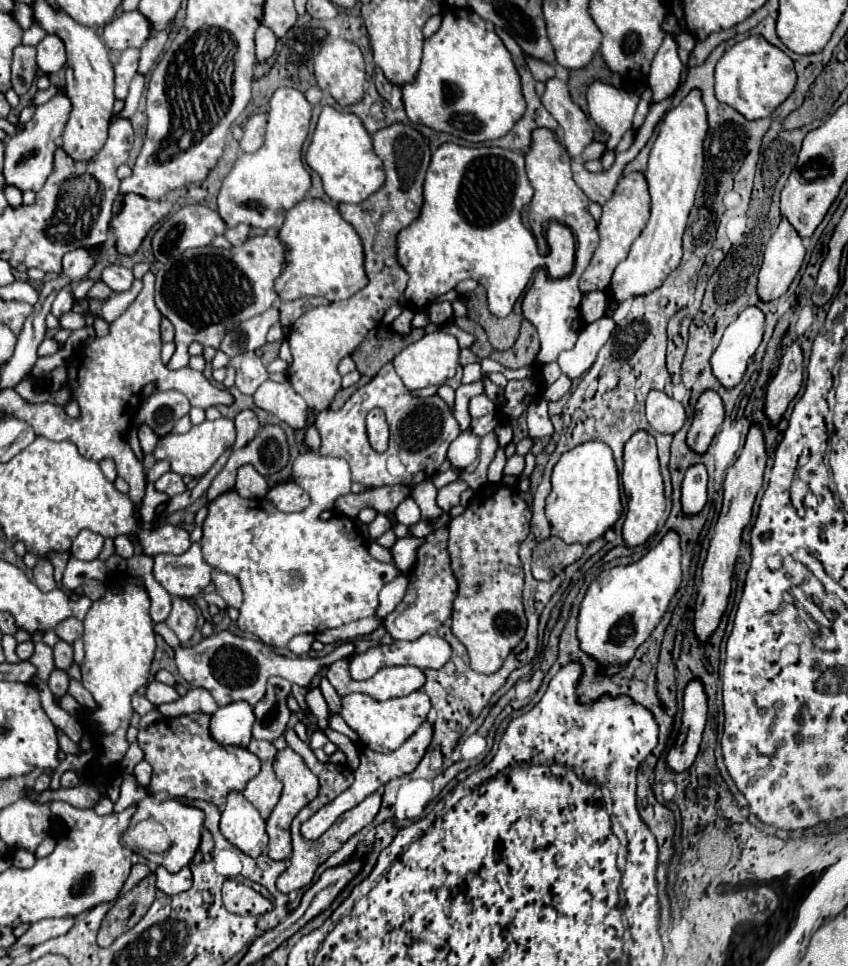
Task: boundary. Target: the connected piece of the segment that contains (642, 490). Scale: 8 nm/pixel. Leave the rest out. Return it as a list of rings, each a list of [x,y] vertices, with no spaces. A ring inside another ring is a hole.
[[[636,432],[624,446],[624,468],[622,468],[622,486],[624,494],[628,500],[628,510],[626,510],[626,520],[622,526],[624,534],[624,544],[628,548],[636,548],[644,544],[658,528],[658,522],[664,514],[666,508],[666,498],[664,498],[664,484],[660,476],[660,464],[656,456],[656,442],[648,432]]]

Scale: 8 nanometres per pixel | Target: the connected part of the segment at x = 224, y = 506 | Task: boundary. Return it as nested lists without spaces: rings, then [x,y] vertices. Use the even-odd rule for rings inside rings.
[[[300,454],[292,464],[292,479],[301,487],[304,487],[304,491],[308,492],[310,498],[312,498],[312,504],[304,510],[304,512],[296,512],[296,514],[286,514],[286,512],[280,512],[276,510],[276,506],[272,506],[272,502],[268,502],[268,498],[242,498],[238,496],[236,492],[226,492],[222,496],[218,496],[216,500],[210,502],[210,508],[208,508],[208,518],[204,520],[202,524],[202,530],[204,530],[204,536],[202,536],[202,552],[204,552],[204,560],[216,568],[216,570],[222,570],[226,574],[232,574],[240,580],[242,584],[242,590],[244,590],[244,604],[240,606],[240,618],[238,618],[238,628],[244,630],[244,632],[252,632],[256,638],[260,638],[266,646],[272,646],[272,648],[284,648],[292,636],[296,634],[306,634],[306,632],[324,632],[326,628],[336,628],[336,626],[342,626],[346,622],[352,622],[352,620],[360,620],[360,618],[370,618],[374,616],[376,612],[376,606],[378,606],[378,592],[380,588],[386,584],[386,582],[392,582],[398,574],[396,574],[396,566],[392,564],[382,564],[378,560],[374,560],[370,554],[368,554],[368,548],[366,548],[366,540],[362,538],[362,534],[358,534],[358,528],[356,528],[356,522],[350,520],[350,518],[342,518],[342,516],[334,516],[330,520],[320,520],[318,514],[322,510],[332,510],[332,502],[342,496],[342,494],[348,494],[350,492],[350,470],[348,470],[348,462],[344,462],[342,458],[324,458],[320,454]]]

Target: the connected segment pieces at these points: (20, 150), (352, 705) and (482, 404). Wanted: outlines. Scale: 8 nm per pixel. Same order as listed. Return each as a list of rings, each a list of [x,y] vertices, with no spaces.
[[[58,94],[50,102],[46,102],[44,106],[38,106],[32,120],[26,122],[20,132],[16,132],[12,138],[6,140],[6,150],[4,150],[6,184],[14,184],[22,192],[24,190],[38,192],[42,188],[48,174],[52,172],[52,154],[56,150],[54,140],[62,134],[68,114],[70,114],[70,102],[68,102],[66,94]]]
[[[416,690],[408,696],[390,698],[390,700],[374,700],[368,694],[348,694],[342,698],[342,710],[340,716],[346,720],[346,724],[360,736],[360,742],[368,746],[374,752],[392,752],[402,742],[406,742],[416,728],[426,720],[430,710],[428,696],[422,690]]]
[[[480,394],[480,396],[474,396],[472,400],[470,400],[470,416],[476,420],[476,418],[482,418],[484,414],[488,414],[488,412],[494,412],[496,410],[496,404],[488,398],[488,396],[484,396],[484,394]]]

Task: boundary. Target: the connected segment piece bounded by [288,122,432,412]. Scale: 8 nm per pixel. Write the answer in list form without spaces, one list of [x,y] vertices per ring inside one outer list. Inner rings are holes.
[[[394,122],[376,134],[372,134],[374,152],[384,162],[386,182],[368,200],[360,204],[340,204],[338,210],[342,218],[358,232],[364,244],[364,268],[368,274],[368,286],[356,292],[348,300],[332,302],[328,306],[316,306],[300,316],[290,328],[290,350],[292,366],[288,368],[288,380],[294,390],[306,400],[310,408],[322,412],[330,406],[334,394],[340,390],[340,374],[336,370],[338,362],[352,354],[352,350],[364,340],[364,336],[376,328],[386,310],[392,304],[404,300],[404,290],[408,282],[408,272],[400,266],[396,258],[396,238],[400,230],[410,226],[424,204],[424,176],[430,164],[430,148],[424,136],[402,122]]]

